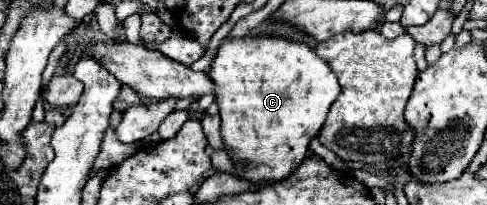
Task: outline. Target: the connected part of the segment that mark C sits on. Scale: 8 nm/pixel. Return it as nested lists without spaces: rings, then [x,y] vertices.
[[[244,36],[236,40],[222,40],[208,76],[216,84],[222,142],[230,160],[238,166],[234,176],[254,184],[284,180],[300,166],[306,158],[310,140],[318,136],[332,102],[340,94],[340,84],[330,66],[324,64],[324,60],[318,58],[306,44],[288,42],[284,38]]]

